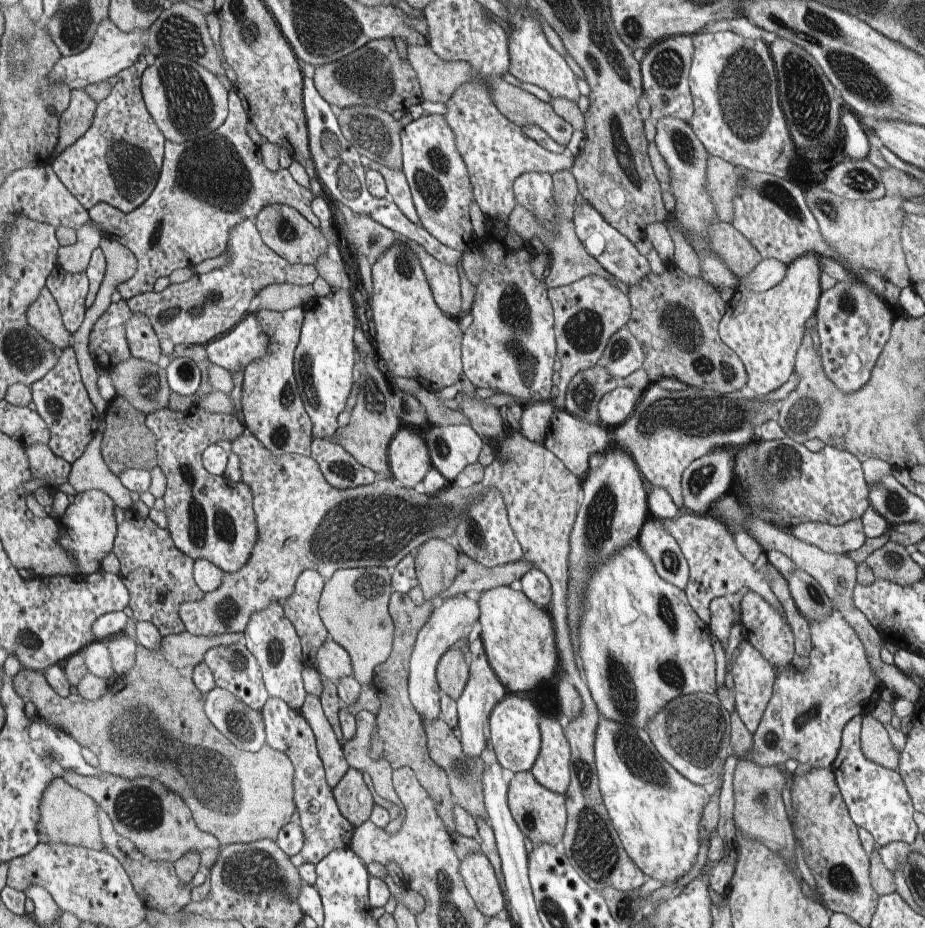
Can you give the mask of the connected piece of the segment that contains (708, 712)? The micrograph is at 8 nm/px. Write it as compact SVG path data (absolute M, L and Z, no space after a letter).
M694 693L693 695L681 695L678 699L669 703L658 715L650 720L646 732L652 738L658 753L673 766L677 772L696 785L713 787L720 780L726 756L730 754L730 729L731 714L721 704L716 694Z

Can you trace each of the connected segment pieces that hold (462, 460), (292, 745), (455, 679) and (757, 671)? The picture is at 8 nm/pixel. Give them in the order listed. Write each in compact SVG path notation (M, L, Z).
M466 423L458 426L429 425L423 436L434 467L450 484L462 470L479 463L483 438Z
M269 696L260 712L266 722L269 746L290 757L296 770L293 786L304 843L300 853L290 857L290 861L296 867L307 863L316 866L334 850L349 849L356 828L345 818L340 806L337 805L333 789L326 781L324 762L317 752L316 734L313 733L313 728L302 713L290 708L290 705L276 696Z
M456 643L442 656L437 667L437 682L441 693L450 696L454 701L458 700L464 692L468 678L469 664Z
M742 640L739 644L739 652L736 663L732 668L734 678L734 691L736 697L736 713L746 726L746 729L754 734L761 725L761 718L770 702L775 682L775 668L762 656L757 649L754 649L747 641Z

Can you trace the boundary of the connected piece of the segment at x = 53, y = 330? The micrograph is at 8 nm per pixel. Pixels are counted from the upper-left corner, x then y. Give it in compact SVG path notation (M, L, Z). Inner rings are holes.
M45 288L40 298L29 308L28 322L54 348L62 351L72 346L72 334L65 328L60 306Z

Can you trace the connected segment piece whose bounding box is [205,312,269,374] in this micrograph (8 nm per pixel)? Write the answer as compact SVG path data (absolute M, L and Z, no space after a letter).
M250 312L233 331L214 339L205 348L212 364L234 374L243 372L253 361L268 355L269 337L257 316Z

